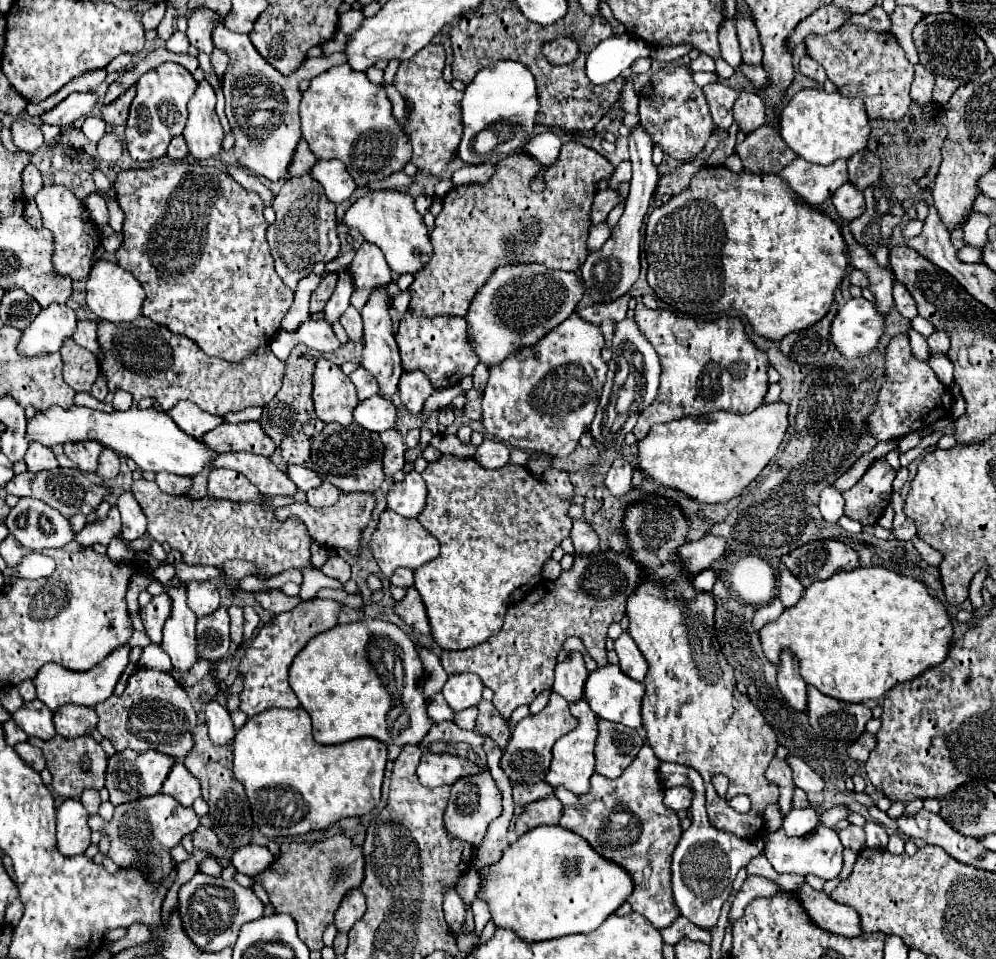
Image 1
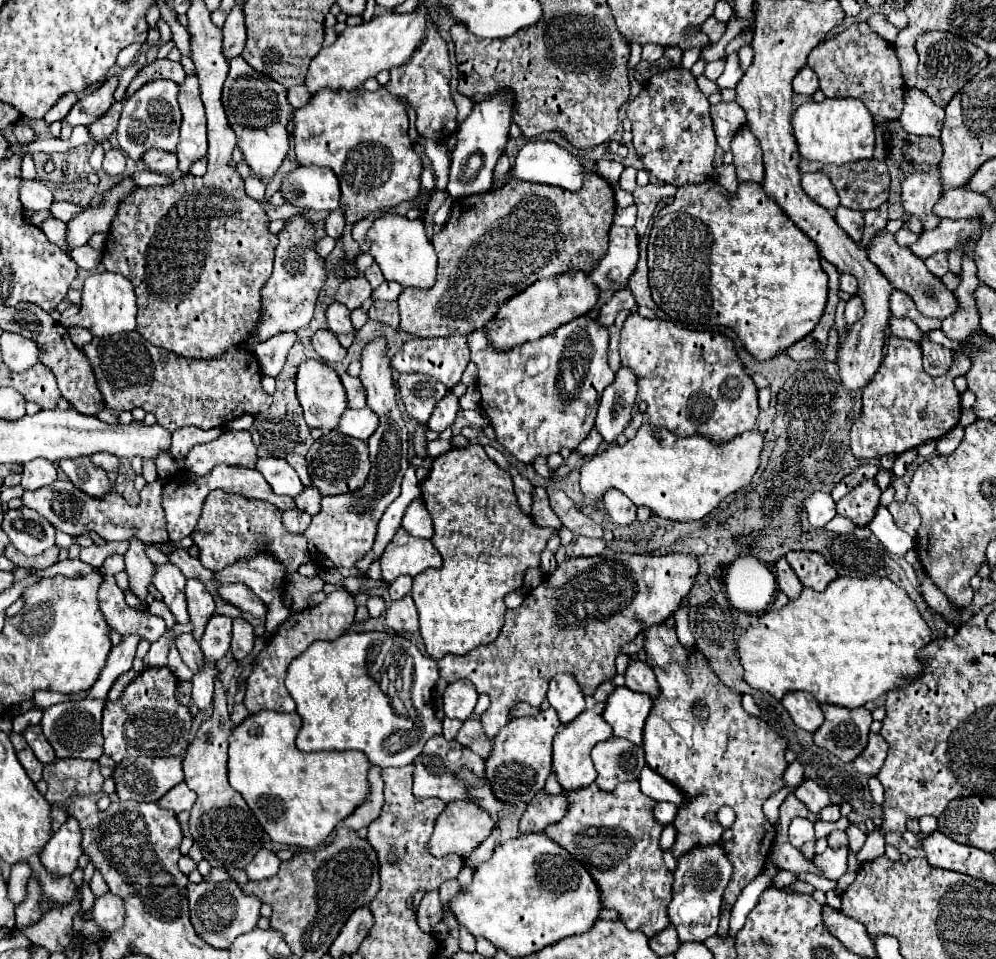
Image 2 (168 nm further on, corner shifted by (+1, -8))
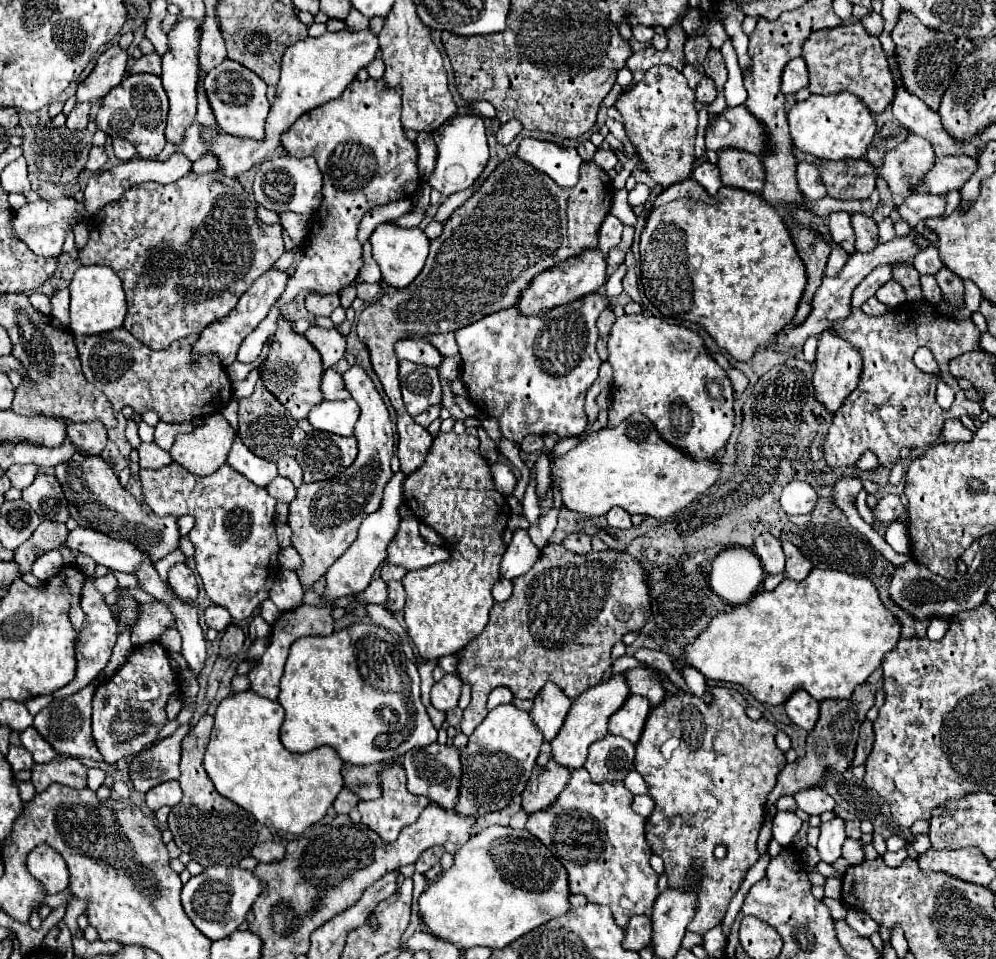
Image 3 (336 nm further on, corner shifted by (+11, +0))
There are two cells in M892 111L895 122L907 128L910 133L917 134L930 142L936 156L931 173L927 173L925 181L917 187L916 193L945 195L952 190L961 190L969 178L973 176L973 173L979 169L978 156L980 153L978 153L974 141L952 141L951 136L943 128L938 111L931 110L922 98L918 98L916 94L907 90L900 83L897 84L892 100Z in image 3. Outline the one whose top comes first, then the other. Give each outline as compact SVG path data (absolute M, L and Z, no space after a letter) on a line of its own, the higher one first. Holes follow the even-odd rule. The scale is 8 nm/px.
M900 83L892 100L892 111L896 123L931 143L936 157L967 155L978 158L980 155L974 141L952 141L943 128L938 111L931 110L922 98Z
M967 155L936 157L931 173L927 173L925 181L917 187L916 193L945 195L952 190L961 190L978 169L978 158Z

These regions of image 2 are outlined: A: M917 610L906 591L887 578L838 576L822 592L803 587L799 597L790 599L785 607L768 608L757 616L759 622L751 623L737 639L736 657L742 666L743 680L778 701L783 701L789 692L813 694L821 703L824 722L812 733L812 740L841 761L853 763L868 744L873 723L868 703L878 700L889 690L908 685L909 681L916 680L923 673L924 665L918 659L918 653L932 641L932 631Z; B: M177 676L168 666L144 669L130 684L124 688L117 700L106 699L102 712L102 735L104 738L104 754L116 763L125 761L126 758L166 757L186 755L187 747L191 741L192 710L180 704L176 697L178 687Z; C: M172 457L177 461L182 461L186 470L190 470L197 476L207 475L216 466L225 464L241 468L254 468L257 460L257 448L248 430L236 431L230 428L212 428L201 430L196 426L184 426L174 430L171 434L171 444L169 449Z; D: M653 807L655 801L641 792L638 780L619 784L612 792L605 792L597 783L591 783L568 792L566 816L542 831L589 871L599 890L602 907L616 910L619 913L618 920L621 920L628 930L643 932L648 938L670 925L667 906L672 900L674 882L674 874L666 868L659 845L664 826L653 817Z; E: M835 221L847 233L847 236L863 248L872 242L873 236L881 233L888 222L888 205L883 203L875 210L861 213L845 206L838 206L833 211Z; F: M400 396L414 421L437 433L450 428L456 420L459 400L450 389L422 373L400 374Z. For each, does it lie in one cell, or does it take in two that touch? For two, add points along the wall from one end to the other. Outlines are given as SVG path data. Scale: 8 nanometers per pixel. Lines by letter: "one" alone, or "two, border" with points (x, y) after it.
A: two, border (821, 705), (823, 703), (833, 703), (850, 708), (864, 704), (866, 706)
B: one
C: two, border (225, 428), (215, 439), (196, 444), (182, 460)
D: one
E: two, border (863, 213), (862, 229), (860, 244)
F: two, border (449, 390), (434, 406), (426, 424)

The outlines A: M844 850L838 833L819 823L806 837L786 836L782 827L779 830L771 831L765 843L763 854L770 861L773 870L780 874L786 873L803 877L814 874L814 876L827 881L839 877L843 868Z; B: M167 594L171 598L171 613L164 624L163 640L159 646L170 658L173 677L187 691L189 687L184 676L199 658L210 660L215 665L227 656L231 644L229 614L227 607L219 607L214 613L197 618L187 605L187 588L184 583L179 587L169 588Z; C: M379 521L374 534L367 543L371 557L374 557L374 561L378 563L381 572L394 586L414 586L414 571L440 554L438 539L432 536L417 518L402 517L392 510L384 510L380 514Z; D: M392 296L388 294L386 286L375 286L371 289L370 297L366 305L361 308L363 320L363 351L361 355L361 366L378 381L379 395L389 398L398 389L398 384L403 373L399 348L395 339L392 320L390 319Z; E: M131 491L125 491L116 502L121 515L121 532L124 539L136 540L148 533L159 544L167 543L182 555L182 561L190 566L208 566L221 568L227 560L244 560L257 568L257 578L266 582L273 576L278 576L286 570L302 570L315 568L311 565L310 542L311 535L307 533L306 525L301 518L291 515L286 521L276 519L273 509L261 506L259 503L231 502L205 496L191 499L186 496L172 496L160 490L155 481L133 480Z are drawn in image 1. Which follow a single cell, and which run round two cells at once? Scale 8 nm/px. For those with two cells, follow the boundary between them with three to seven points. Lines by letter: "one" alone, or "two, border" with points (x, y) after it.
A: one
B: two, border (197, 618), (194, 633), (196, 639), (195, 650), (199, 657)
C: two, border (413, 571), (408, 567), (400, 566), (389, 578)
D: one
E: two, border (131, 491), (145, 516), (146, 532)

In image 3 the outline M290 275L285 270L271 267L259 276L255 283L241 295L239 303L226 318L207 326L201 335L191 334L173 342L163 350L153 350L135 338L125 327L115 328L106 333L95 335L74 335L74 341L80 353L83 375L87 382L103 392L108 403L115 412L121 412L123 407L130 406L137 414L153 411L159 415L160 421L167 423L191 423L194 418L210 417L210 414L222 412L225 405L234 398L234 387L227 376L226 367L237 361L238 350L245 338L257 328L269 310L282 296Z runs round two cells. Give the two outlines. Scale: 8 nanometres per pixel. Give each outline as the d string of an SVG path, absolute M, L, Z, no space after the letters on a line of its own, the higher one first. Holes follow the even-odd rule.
M274 267L259 276L255 283L241 295L239 303L226 318L207 326L207 329L201 332L200 338L194 346L194 359L199 358L202 354L217 354L226 367L237 361L237 353L243 340L257 328L257 325L264 320L273 304L285 292L289 278L290 275L285 270Z
M125 327L95 335L74 335L83 375L87 382L103 392L115 412L130 406L141 415L153 411L159 415L160 421L167 423L191 423L194 418L205 419L210 414L222 412L225 405L234 398L233 383L219 355L202 354L194 359L194 346L199 338L200 335L191 334L188 338L173 342L168 348L156 351L137 340Z

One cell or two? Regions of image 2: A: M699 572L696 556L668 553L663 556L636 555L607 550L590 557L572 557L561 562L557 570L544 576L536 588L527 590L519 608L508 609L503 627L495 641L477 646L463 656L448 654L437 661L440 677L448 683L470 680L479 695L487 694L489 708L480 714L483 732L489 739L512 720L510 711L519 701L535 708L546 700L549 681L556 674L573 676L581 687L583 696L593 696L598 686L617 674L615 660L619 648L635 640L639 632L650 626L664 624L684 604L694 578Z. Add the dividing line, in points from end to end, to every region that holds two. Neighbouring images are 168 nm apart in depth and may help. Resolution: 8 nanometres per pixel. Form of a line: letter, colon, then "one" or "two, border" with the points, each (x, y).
A: one

